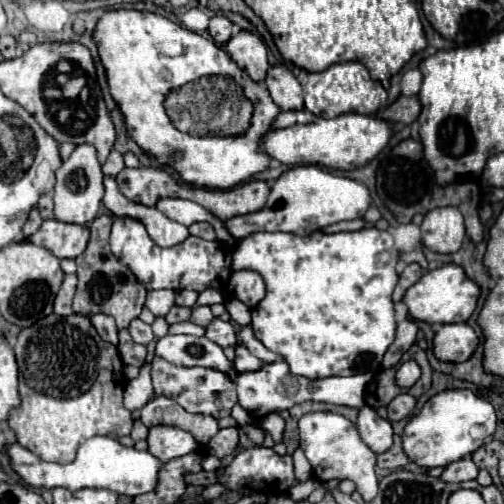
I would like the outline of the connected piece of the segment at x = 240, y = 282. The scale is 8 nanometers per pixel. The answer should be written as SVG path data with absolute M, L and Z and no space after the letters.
M237 271L229 279L229 291L249 309L253 309L265 297L265 283L263 277L255 271Z

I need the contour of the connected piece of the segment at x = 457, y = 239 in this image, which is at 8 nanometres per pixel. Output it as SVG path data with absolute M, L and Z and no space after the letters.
M437 207L423 217L421 241L427 249L437 253L455 253L463 239L465 225L457 207Z

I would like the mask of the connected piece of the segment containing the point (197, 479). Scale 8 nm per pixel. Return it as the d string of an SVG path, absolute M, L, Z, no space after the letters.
M201 471L201 473L191 473L191 475L187 475L185 477L185 481L187 483L191 483L191 485L203 485L203 487L207 487L207 485L213 485L213 483L217 483L217 475L215 473L207 473L207 471Z

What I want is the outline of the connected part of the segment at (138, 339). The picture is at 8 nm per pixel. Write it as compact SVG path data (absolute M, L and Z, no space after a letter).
M133 319L131 325L129 325L129 333L133 337L135 343L141 343L141 345L147 345L153 341L153 331L151 331L151 325L143 323L141 319Z

